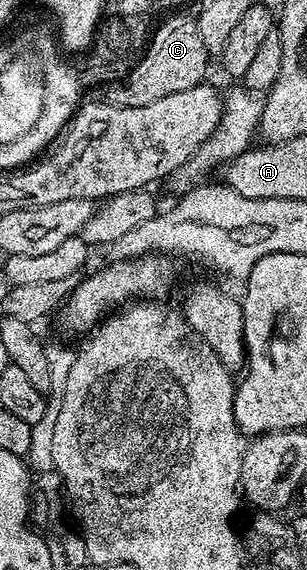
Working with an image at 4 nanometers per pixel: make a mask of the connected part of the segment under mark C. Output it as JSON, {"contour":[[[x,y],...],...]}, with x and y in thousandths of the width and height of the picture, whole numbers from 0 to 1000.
{"contour":[[[550,39],[518,61],[498,61],[498,84],[472,109],[443,112],[404,132],[397,142],[358,149],[358,158],[336,165],[339,177],[365,186],[423,186],[466,189],[466,182],[505,182],[505,175],[531,175],[531,168],[557,168],[570,161],[609,161],[609,154],[635,154],[671,142],[664,126],[664,88],[638,53],[616,39],[583,42]]]}

